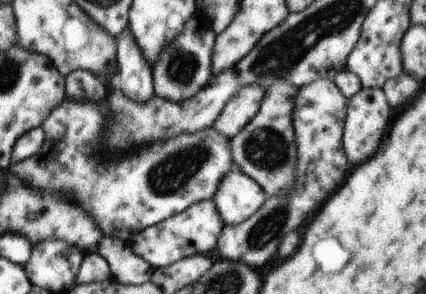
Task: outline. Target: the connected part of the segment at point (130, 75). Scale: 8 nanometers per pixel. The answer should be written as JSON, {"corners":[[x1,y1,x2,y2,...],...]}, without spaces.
{"corners":[[126,29,117,41,117,88,124,96,132,96,132,100,148,102,155,96,151,65,142,56,139,44,136,44,132,32]]}

